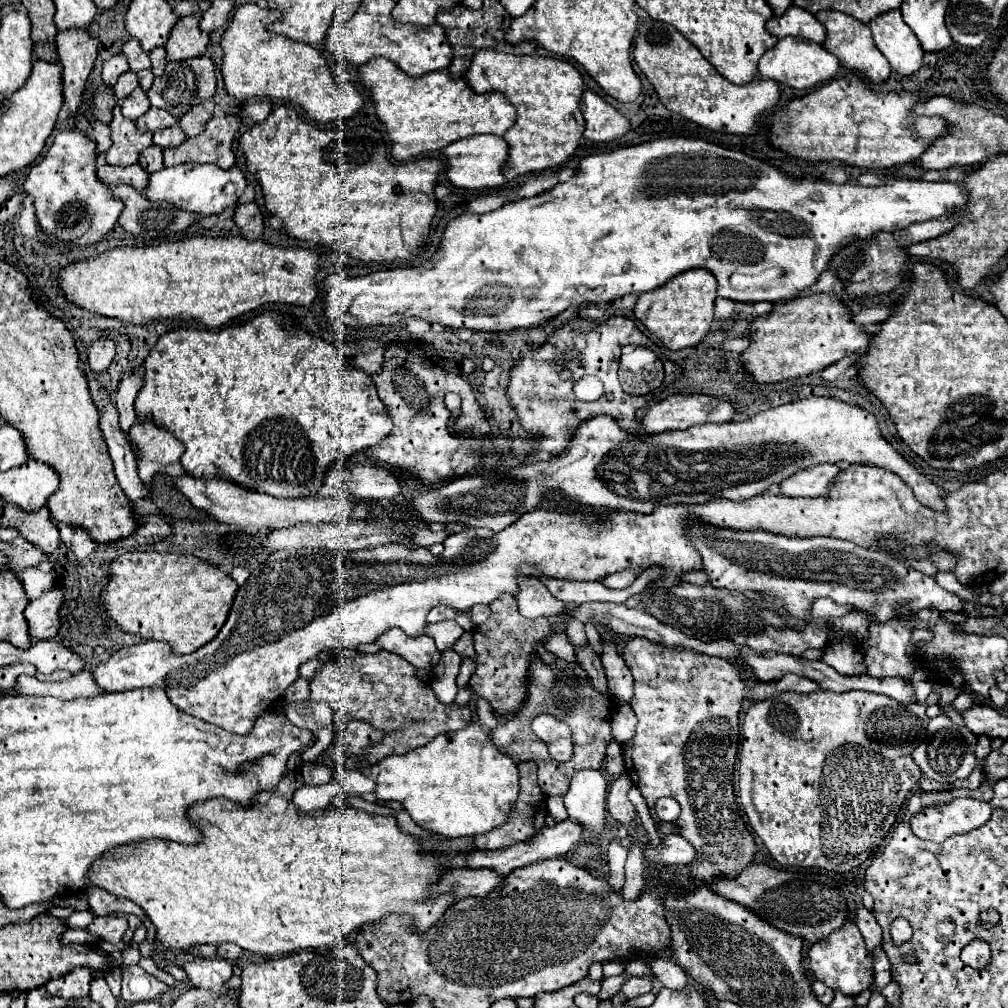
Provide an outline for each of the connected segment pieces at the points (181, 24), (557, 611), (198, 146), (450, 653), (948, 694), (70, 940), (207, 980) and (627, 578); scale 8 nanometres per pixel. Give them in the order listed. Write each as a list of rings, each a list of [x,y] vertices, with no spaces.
[[[200,13],[178,19],[178,23],[170,33],[168,43],[164,45],[168,61],[184,61],[206,53],[210,37],[208,33],[198,29],[198,23],[200,23]]]
[[[522,579],[516,601],[520,605],[520,613],[528,619],[568,615],[568,607],[564,605],[564,601],[558,601],[540,579]]]
[[[234,115],[210,119],[200,135],[188,137],[180,147],[164,149],[164,167],[182,163],[214,163],[220,165],[220,169],[230,169],[234,165],[232,143],[238,129],[240,119]]]
[[[452,647],[442,651],[442,659],[434,669],[434,679],[430,681],[430,687],[440,703],[450,705],[454,701],[458,693],[456,677],[458,677],[460,665],[462,665],[462,657]]]
[[[942,685],[940,687],[940,707],[942,705],[946,705],[946,703],[952,703],[956,697],[958,697],[958,693],[960,693],[960,689],[956,689],[956,687],[952,687],[952,685]]]
[[[66,929],[64,937],[60,937],[60,941],[64,941],[66,945],[72,945],[73,943],[93,944],[99,943],[101,939],[90,935],[90,933],[86,933],[84,929]]]
[[[192,959],[184,965],[184,971],[190,977],[190,983],[194,987],[210,989],[214,993],[226,995],[228,993],[228,981],[232,977],[234,965],[226,959]]]
[[[622,571],[622,573],[616,573],[616,575],[608,575],[602,583],[610,589],[626,589],[634,583],[636,575],[638,575],[636,571],[634,571],[634,575],[632,575],[632,571]]]

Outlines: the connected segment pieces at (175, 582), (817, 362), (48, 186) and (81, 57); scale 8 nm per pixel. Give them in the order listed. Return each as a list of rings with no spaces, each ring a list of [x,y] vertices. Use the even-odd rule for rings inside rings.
[[[122,553],[118,555],[112,563],[110,563],[110,581],[108,585],[102,589],[100,593],[100,599],[102,599],[102,605],[106,607],[106,613],[118,623],[118,627],[126,633],[132,633],[132,635],[142,635],[142,639],[154,639],[154,641],[164,641],[170,645],[170,649],[176,653],[176,655],[188,655],[196,649],[200,649],[202,645],[206,645],[208,641],[212,641],[216,637],[216,633],[222,629],[226,617],[228,617],[228,611],[232,607],[232,601],[234,601],[234,595],[236,595],[236,589],[238,585],[226,575],[222,573],[218,567],[214,567],[212,563],[208,561],[198,561],[196,557],[192,555],[180,555],[180,553]]]
[[[802,293],[782,305],[774,305],[766,317],[752,319],[748,341],[750,345],[740,355],[744,371],[754,383],[772,385],[822,371],[850,353],[864,351],[870,335],[852,321],[848,309],[834,295]]]
[[[64,131],[54,137],[46,157],[34,165],[24,181],[24,191],[34,197],[36,217],[44,233],[60,241],[92,245],[118,221],[124,203],[116,201],[106,183],[96,177],[96,145],[80,131]]]
[[[68,29],[56,35],[56,51],[62,65],[64,103],[70,113],[76,113],[82,103],[86,79],[98,55],[98,39],[88,29]]]

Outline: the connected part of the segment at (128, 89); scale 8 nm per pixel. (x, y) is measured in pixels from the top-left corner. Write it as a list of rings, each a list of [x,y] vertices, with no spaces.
[[[128,71],[128,73],[124,73],[124,75],[118,79],[118,83],[112,87],[112,91],[116,93],[116,97],[118,97],[118,99],[126,99],[126,97],[136,89],[136,87],[138,87],[136,73]]]

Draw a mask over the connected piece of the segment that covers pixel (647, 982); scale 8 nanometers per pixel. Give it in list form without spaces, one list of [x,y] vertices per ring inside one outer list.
[[[644,975],[644,977],[630,977],[624,987],[622,987],[622,993],[632,999],[632,997],[638,997],[638,995],[644,995],[644,993],[650,993],[652,991],[652,975]]]

